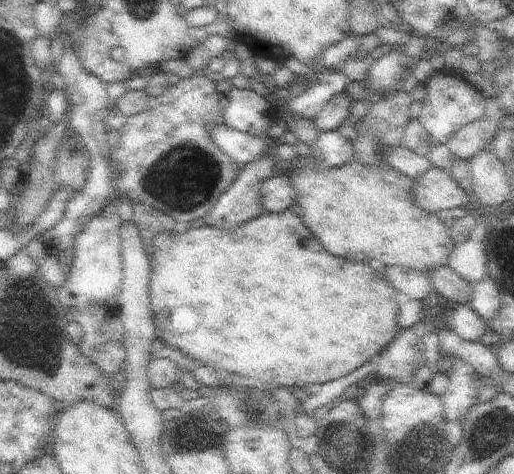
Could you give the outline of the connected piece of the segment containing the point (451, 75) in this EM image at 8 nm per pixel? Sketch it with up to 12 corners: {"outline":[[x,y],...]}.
{"outline":[[461,71],[427,81],[419,125],[445,145],[485,115],[485,97]]}

